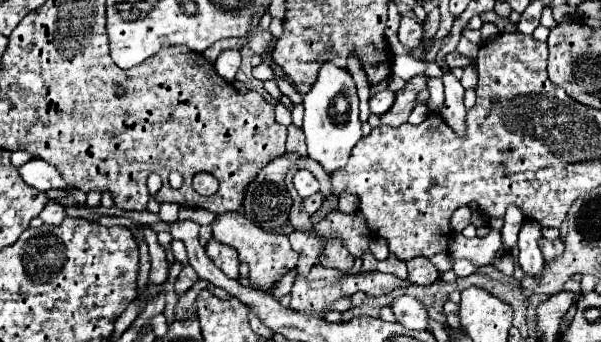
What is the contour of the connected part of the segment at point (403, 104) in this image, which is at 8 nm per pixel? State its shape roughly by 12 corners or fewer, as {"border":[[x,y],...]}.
{"border":[[417,75],[397,91],[381,125],[407,123],[415,105],[429,101],[427,75]]}

